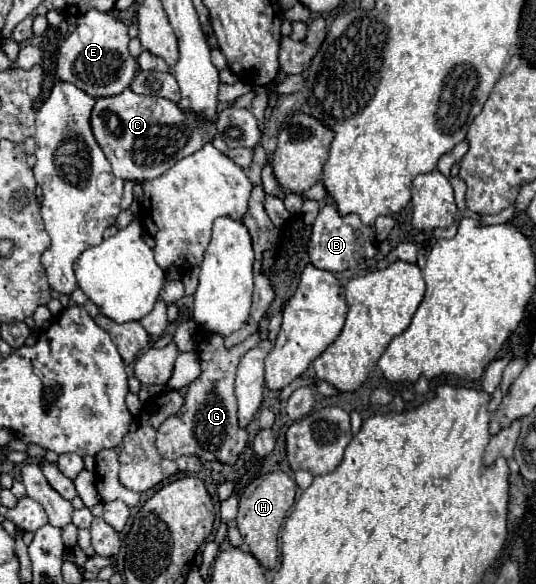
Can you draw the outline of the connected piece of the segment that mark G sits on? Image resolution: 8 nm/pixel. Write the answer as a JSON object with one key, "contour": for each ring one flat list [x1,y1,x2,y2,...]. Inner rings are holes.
{"contour":[[200,327,196,329,198,335,198,345,196,353,200,357,200,367,202,373,196,381,188,385,188,391,184,395,184,405,182,409,168,417,156,437,156,445,162,457,176,459,178,457,178,445,194,445,194,455,202,461,226,461,226,463,236,463,238,455,246,449,248,443,248,433,244,427,238,425,238,405,236,405,236,395,234,395,234,377,236,377,236,367,240,357,256,347,260,343,260,333,252,333,246,341,226,347,224,337,218,333,206,333]]}

